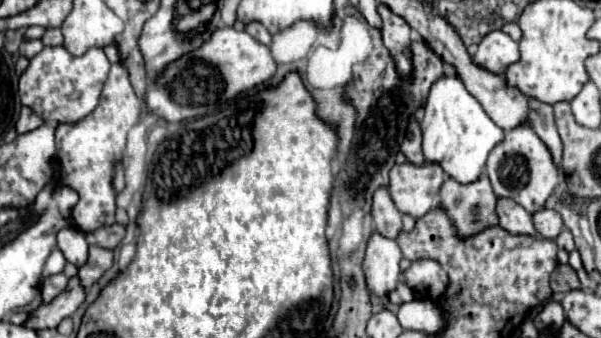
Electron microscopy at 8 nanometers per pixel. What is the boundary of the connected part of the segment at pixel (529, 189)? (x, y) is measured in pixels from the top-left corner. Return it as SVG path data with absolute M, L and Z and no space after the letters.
M529 124L505 132L501 146L495 146L493 154L489 154L487 176L497 198L511 198L529 214L541 210L557 186L557 168L551 160L551 154Z

